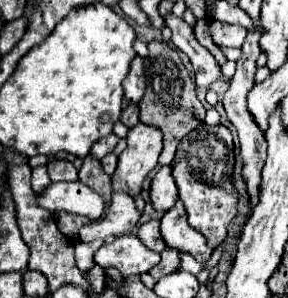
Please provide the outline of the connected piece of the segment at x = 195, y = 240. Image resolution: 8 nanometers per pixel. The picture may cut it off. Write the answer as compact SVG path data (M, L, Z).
M177 200L171 210L161 218L161 234L169 248L191 254L203 268L207 266L213 250L207 246L205 236L187 224L187 214L183 202Z

